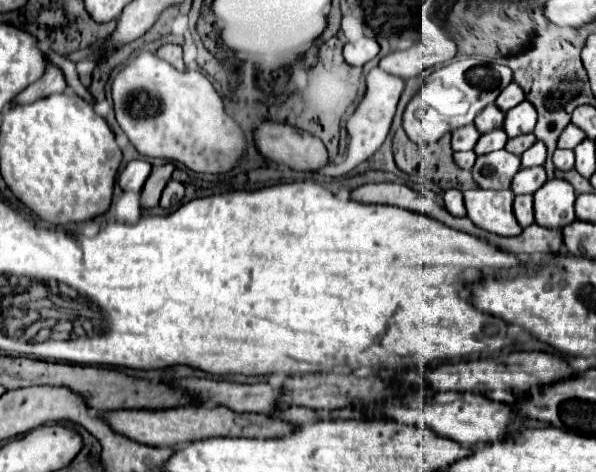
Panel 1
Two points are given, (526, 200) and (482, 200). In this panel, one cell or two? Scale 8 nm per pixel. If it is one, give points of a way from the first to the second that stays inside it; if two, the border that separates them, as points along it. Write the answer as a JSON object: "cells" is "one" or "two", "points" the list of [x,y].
{"cells":"two","points":[[515,195],[513,202],[513,212],[516,216],[516,219],[518,220],[518,223],[520,224],[520,227],[523,228]]}

